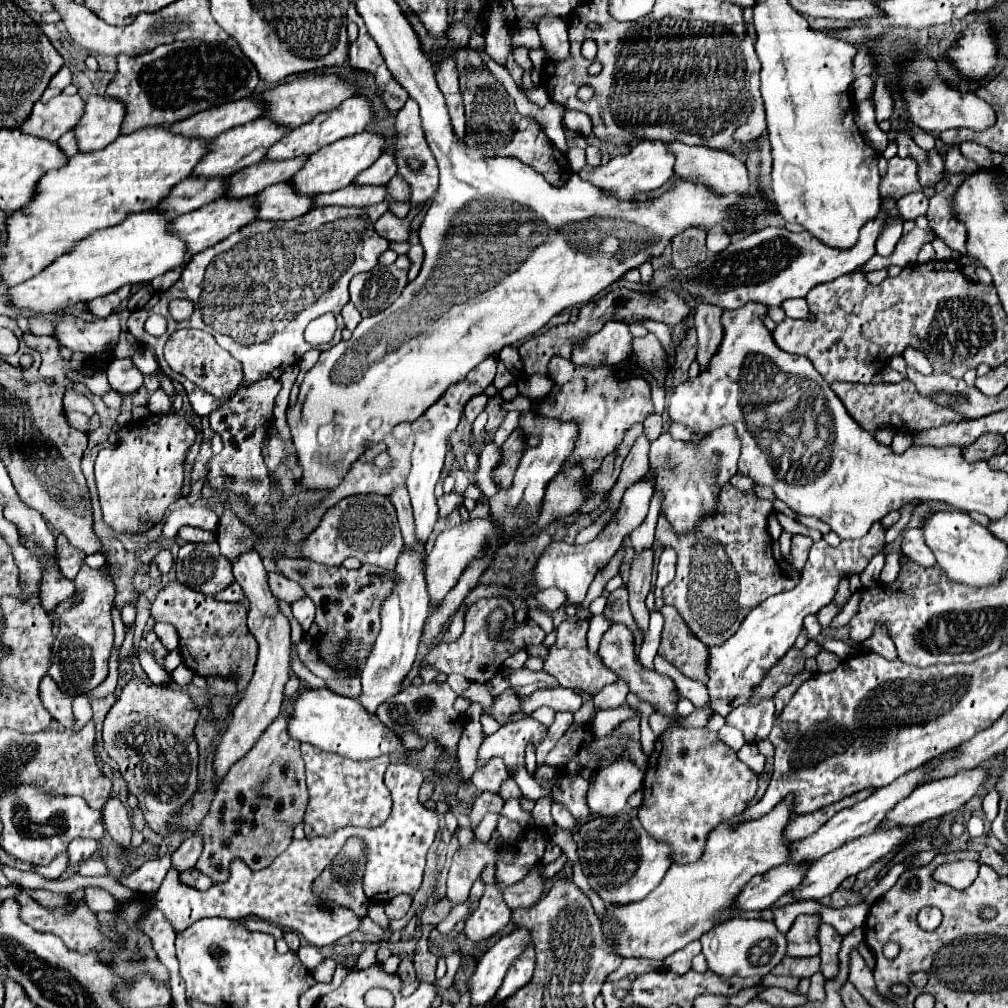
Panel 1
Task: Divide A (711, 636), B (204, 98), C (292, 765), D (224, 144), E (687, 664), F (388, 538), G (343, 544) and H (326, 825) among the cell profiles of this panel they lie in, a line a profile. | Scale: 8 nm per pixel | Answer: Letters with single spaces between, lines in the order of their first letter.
A
B
C
D
E
F G
H

